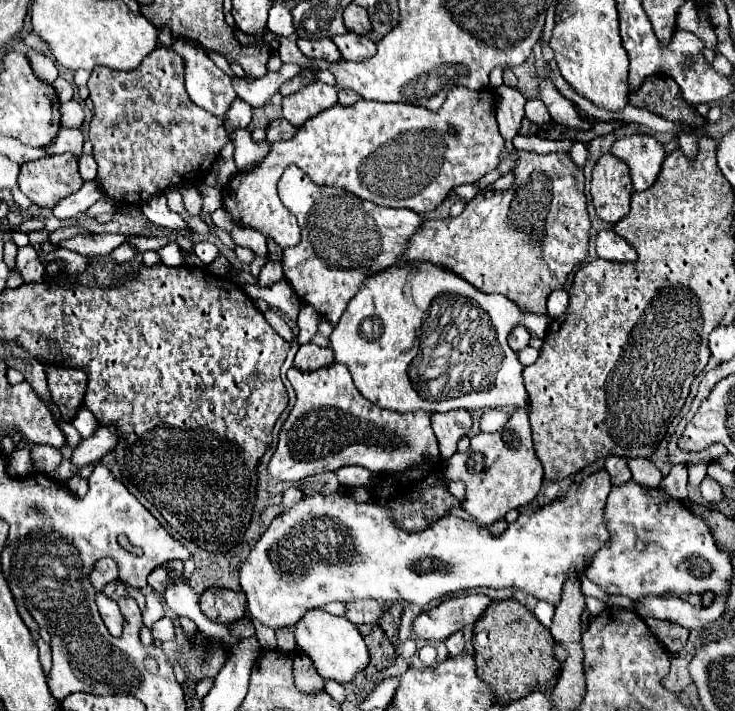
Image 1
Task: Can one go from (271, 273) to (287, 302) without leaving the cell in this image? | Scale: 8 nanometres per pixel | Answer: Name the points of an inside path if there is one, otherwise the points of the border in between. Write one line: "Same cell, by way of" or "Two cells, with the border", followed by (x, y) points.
Two cells, with the border (258, 285), (260, 287), (269, 287), (272, 286), (275, 282), (282, 280), (284, 277)

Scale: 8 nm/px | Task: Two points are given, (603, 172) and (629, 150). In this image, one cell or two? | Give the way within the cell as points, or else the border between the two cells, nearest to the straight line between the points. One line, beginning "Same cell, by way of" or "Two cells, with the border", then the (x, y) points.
Two cells, with the border (610, 153), (617, 156), (617, 158), (622, 158), (623, 162), (629, 165), (634, 191)

